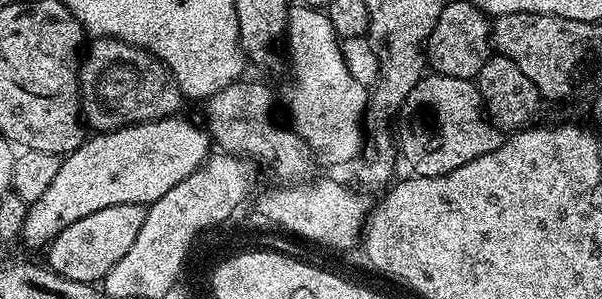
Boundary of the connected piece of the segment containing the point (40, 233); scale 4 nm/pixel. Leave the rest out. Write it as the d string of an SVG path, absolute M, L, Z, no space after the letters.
M173 114L167 119L151 119L148 123L134 123L121 129L100 131L84 138L78 149L60 162L53 185L37 202L30 204L21 232L31 247L46 248L61 233L63 227L97 213L109 205L141 203L150 205L173 185L185 181L189 173L196 171L209 158L213 140L202 126L179 119Z

